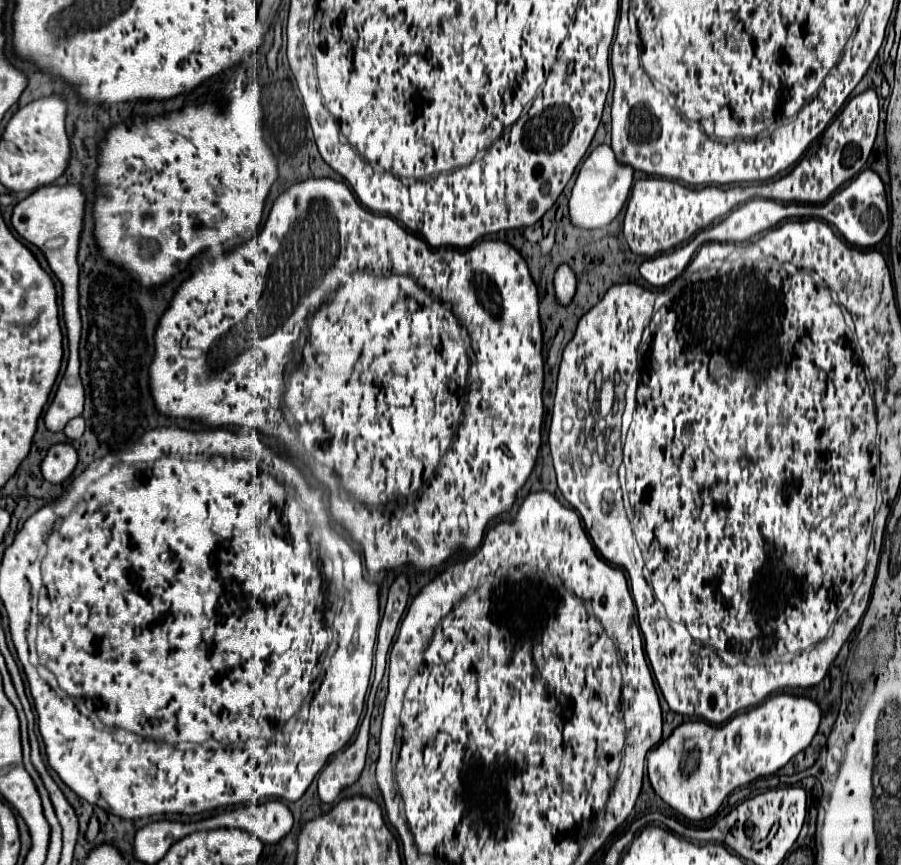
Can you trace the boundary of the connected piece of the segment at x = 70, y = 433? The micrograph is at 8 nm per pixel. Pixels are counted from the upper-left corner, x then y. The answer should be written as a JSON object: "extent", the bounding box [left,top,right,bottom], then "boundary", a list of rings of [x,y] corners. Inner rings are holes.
{"extent":[65,418,85,440],"boundary":[[[73,418],[67,426],[65,426],[65,436],[69,438],[69,440],[77,440],[77,438],[81,438],[83,436],[83,430],[85,430],[85,422],[83,422],[83,418]]]}

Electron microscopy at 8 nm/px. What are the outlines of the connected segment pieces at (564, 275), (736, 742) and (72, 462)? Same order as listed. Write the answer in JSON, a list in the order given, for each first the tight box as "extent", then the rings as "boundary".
[{"extent":[555,264,577,304],"boundary":[[[565,264],[559,266],[557,274],[555,274],[555,294],[561,304],[571,302],[571,298],[575,294],[575,286],[577,286],[577,280],[575,280],[575,274],[571,272],[571,268]]]},{"extent":[647,694,821,820],"boundary":[[[775,694],[763,704],[733,716],[721,726],[711,726],[703,720],[679,724],[667,740],[655,746],[647,754],[647,776],[653,790],[667,802],[673,810],[683,814],[689,820],[705,820],[717,812],[721,802],[739,786],[745,786],[761,776],[769,776],[783,768],[795,754],[803,752],[813,736],[817,734],[821,722],[821,706],[805,696],[795,694]]]},{"extent":[41,444,77,484],"boundary":[[[55,444],[41,464],[43,478],[51,484],[65,482],[77,466],[77,452],[71,444]]]}]

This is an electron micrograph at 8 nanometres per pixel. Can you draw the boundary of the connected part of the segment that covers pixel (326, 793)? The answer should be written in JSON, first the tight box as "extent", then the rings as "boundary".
{"extent":[317,732,369,804],"boundary":[[[357,732],[355,742],[349,744],[337,756],[333,756],[327,762],[327,766],[319,772],[317,784],[319,784],[319,798],[323,802],[333,804],[335,800],[339,800],[341,790],[359,778],[365,766],[367,742],[369,742],[369,732]]]}

